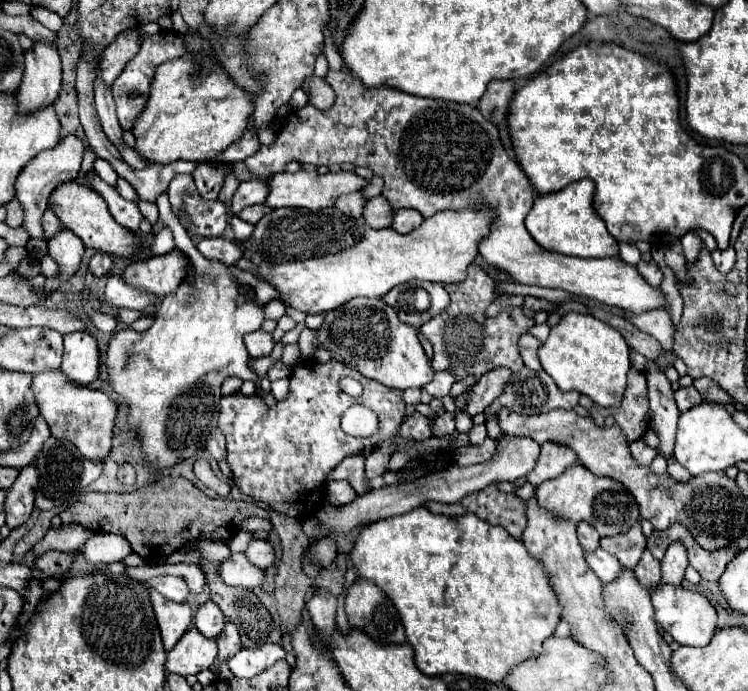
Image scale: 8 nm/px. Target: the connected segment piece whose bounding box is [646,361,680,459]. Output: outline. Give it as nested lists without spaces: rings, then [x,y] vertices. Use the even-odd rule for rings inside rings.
[[[654,361],[646,363],[646,379],[648,379],[648,397],[650,397],[650,419],[660,439],[658,455],[664,459],[670,459],[680,411],[676,407],[670,381],[654,365]]]

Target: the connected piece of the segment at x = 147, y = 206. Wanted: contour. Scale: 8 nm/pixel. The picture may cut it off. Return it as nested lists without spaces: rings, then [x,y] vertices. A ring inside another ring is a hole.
[[[142,200],[137,202],[137,205],[143,214],[144,218],[148,219],[152,225],[156,223],[159,216],[158,207],[155,203],[149,203]]]

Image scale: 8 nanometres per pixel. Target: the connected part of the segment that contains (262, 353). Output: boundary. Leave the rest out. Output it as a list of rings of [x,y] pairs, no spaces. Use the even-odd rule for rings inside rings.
[[[254,331],[254,333],[248,333],[244,337],[244,345],[250,353],[250,357],[266,357],[270,355],[274,343],[272,343],[272,335],[270,333],[264,333],[264,331]]]

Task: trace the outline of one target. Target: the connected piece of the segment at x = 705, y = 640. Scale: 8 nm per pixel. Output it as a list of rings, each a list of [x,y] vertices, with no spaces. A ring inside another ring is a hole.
[[[658,583],[654,587],[650,587],[650,597],[652,597],[652,605],[654,605],[654,619],[656,625],[660,629],[664,629],[668,635],[672,635],[672,639],[680,645],[692,645],[692,647],[704,647],[710,643],[714,631],[716,631],[716,611],[710,605],[710,601],[698,593],[698,591],[690,591],[682,585],[664,585]]]

